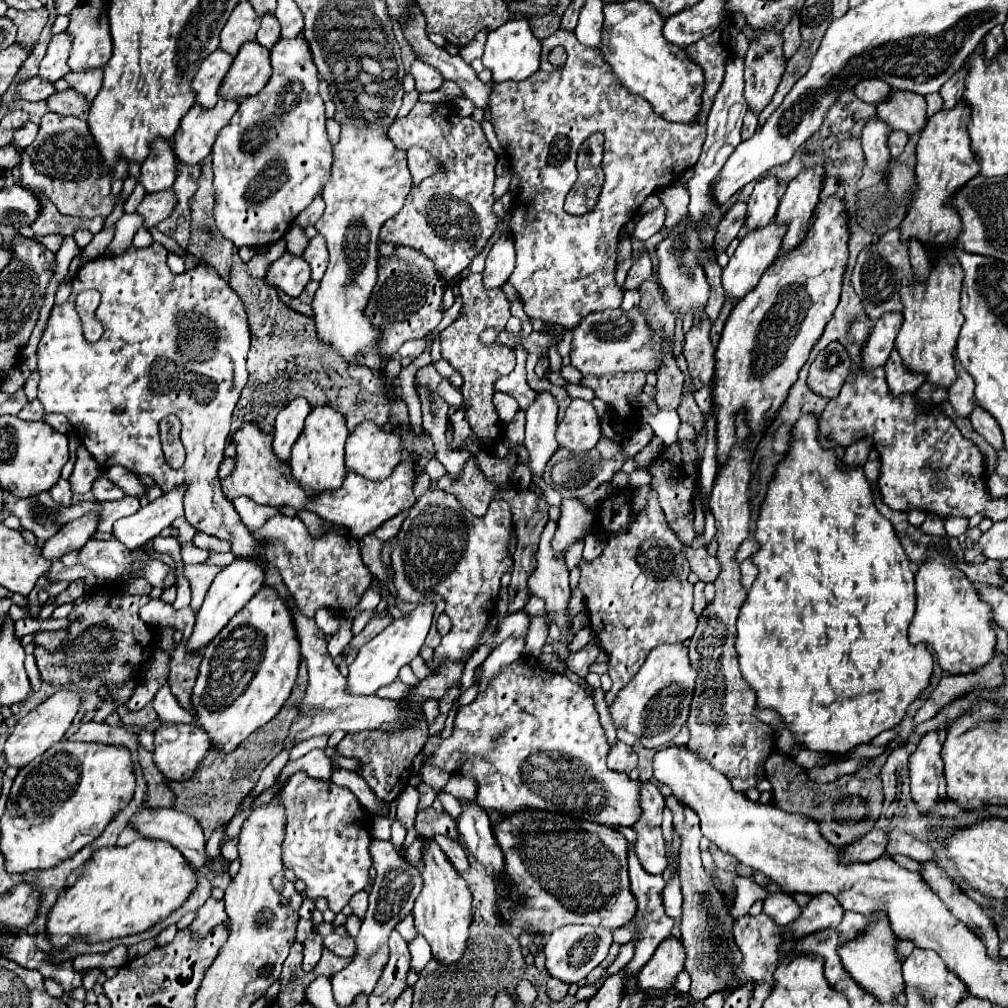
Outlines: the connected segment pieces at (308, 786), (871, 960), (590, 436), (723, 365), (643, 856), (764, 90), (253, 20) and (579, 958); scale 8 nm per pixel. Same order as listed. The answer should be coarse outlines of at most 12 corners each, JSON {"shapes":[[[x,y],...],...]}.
{"shapes":[[[286,779],[284,867],[334,913],[370,883],[372,817],[348,787]],[[886,913],[840,945],[842,965],[866,993],[906,993],[902,939]],[[572,399],[556,429],[560,447],[590,451],[600,439],[592,403]],[[788,183],[776,259],[734,305],[710,387],[718,467],[786,401],[838,305],[848,217]],[[642,783],[636,853],[648,873],[666,869],[664,797]],[[780,33],[746,53],[746,101],[760,115],[784,73]],[[250,1],[234,7],[220,31],[220,47],[236,55],[256,39],[260,17]],[[564,925],[544,945],[548,973],[578,983],[606,959],[612,931]]]}

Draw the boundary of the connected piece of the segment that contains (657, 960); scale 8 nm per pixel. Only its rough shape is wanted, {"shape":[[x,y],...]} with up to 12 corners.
{"shape":[[668,937],[638,973],[638,989],[670,989],[684,969]]}

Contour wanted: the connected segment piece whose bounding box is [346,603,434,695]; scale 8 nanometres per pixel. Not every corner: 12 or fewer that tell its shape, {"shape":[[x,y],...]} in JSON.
{"shape":[[434,603],[360,647],[346,693],[374,695],[424,645]]}

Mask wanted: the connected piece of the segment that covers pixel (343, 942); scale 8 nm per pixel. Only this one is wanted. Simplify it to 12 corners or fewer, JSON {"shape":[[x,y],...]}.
{"shape":[[348,933],[324,937],[326,949],[344,957],[356,953]]}

